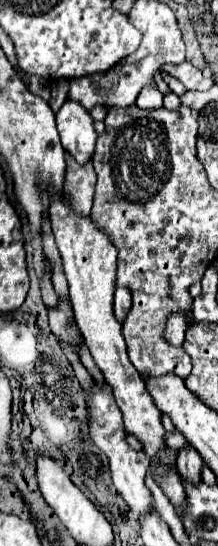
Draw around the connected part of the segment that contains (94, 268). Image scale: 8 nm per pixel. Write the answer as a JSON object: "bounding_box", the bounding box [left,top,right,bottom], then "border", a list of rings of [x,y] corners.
{"bounding_box":[50,196,188,512],"border":[[[54,196],[52,198],[52,210],[50,210],[50,222],[52,222],[52,232],[56,238],[56,246],[62,256],[62,268],[68,280],[70,288],[70,298],[74,304],[74,314],[76,314],[76,324],[86,340],[86,346],[96,362],[96,366],[102,370],[108,386],[114,392],[114,398],[118,402],[118,408],[124,414],[124,426],[130,434],[134,434],[142,450],[150,456],[150,472],[154,476],[154,482],[164,490],[168,500],[172,502],[174,508],[180,512],[186,512],[188,496],[182,484],[182,478],[176,468],[162,464],[158,460],[158,452],[168,448],[166,446],[166,430],[162,426],[162,410],[152,402],[152,396],[146,390],[146,384],[140,376],[140,372],[132,366],[126,350],[126,342],[122,336],[122,324],[114,318],[112,312],[112,300],[114,300],[114,280],[116,280],[116,248],[110,244],[110,240],[92,224],[90,218],[72,214],[68,210],[70,206],[64,202],[64,198]]]}

